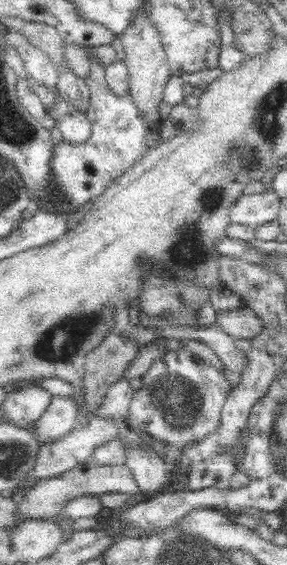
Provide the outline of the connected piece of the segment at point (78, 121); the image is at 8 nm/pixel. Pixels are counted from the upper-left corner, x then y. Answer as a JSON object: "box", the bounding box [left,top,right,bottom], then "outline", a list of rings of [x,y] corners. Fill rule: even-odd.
{"box":[46,100,92,145],"outline":[[[59,100],[57,105],[46,109],[55,120],[55,127],[60,130],[64,142],[83,145],[92,136],[91,121],[72,105]]]}

